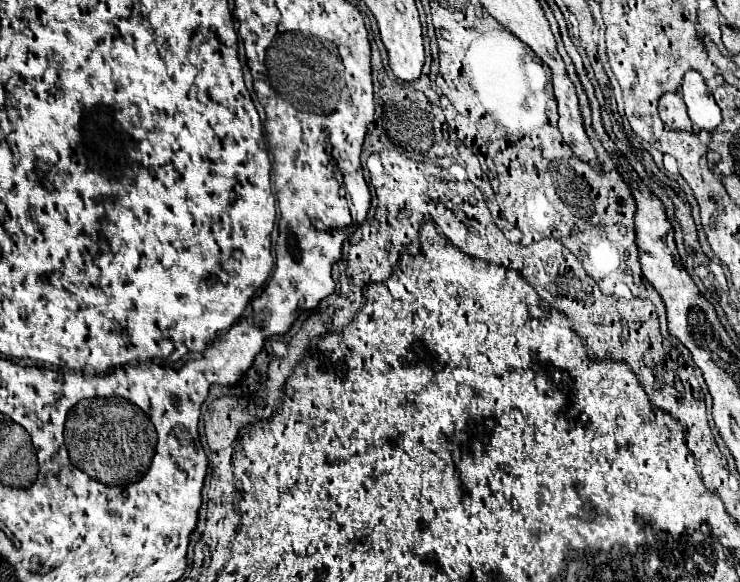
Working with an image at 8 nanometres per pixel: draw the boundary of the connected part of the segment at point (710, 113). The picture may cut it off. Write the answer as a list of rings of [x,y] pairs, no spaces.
[[[697,71],[685,73],[681,95],[687,105],[689,117],[693,121],[693,129],[713,133],[715,127],[721,123],[721,109]]]

